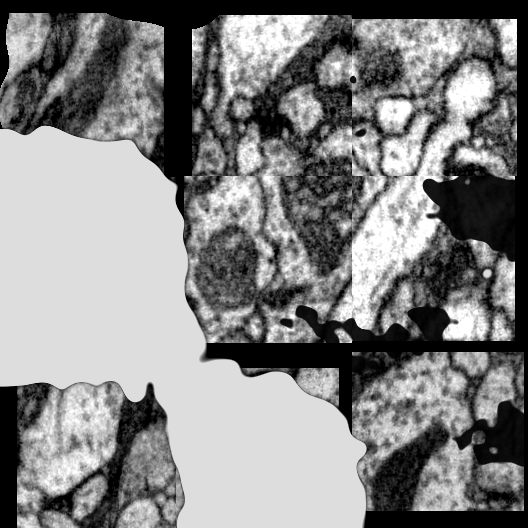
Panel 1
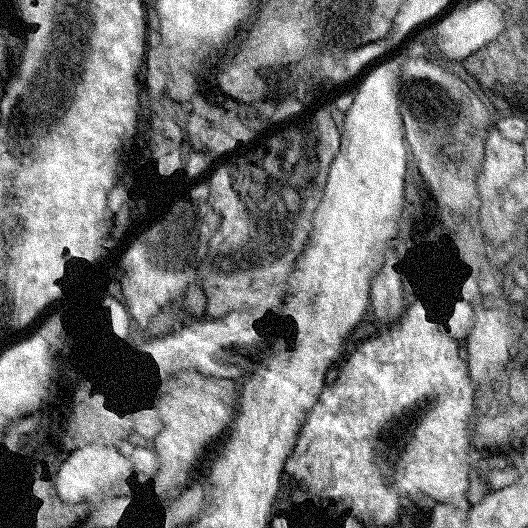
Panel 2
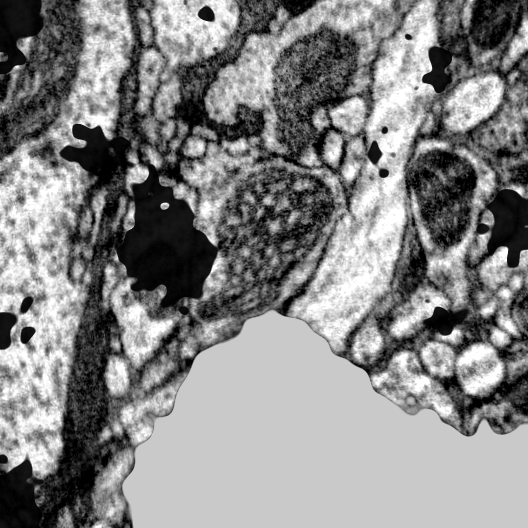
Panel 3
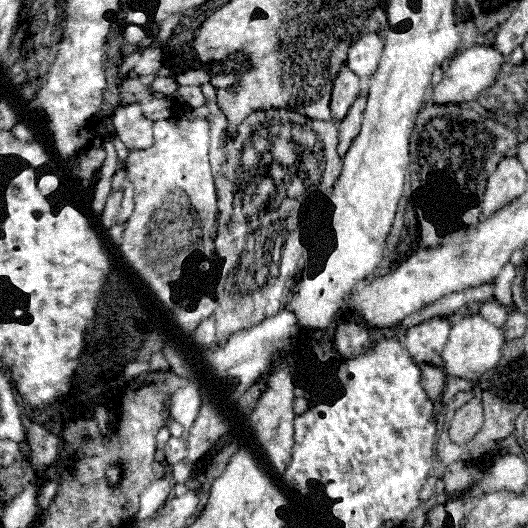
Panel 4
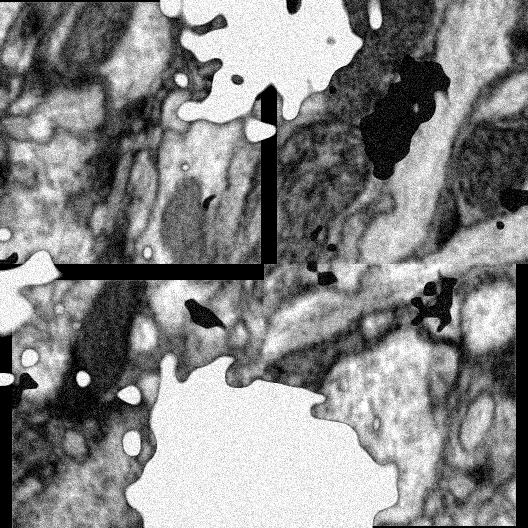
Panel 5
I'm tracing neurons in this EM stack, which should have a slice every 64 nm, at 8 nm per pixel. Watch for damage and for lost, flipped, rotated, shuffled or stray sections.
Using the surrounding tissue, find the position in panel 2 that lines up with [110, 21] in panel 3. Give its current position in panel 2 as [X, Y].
[122, 7]

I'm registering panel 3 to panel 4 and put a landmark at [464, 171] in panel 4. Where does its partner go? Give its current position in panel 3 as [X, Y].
[456, 207]

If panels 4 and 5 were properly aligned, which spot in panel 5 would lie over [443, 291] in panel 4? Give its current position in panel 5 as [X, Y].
[457, 265]

